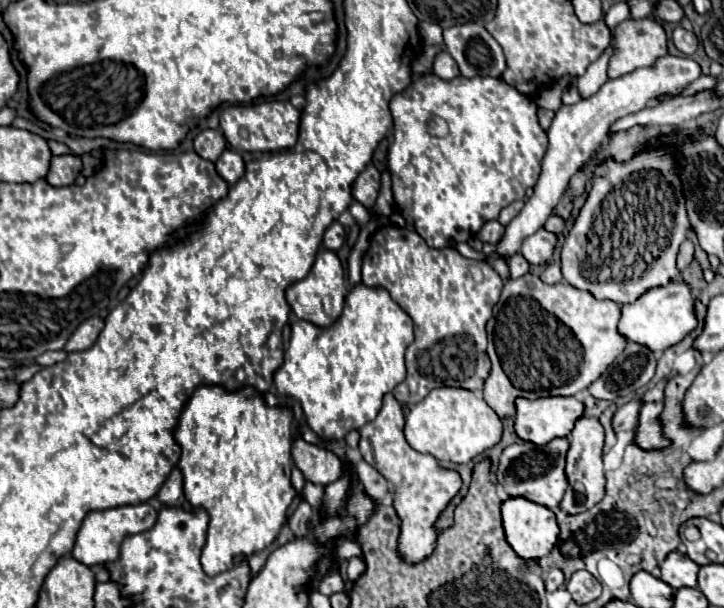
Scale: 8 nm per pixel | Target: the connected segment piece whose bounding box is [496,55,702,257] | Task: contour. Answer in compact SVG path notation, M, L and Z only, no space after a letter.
M664 55L664 57L656 59L656 63L652 67L642 67L642 69L636 69L622 77L608 79L600 87L600 91L594 93L590 99L582 99L572 107L562 105L562 109L556 113L556 117L548 129L550 145L542 159L542 173L534 187L534 195L526 201L524 209L508 223L504 237L496 247L498 255L512 257L514 253L520 251L520 243L528 235L534 235L546 223L548 215L554 211L556 203L562 199L564 191L568 189L568 179L594 155L594 151L606 139L608 129L616 119L642 111L646 107L648 99L652 99L652 97L680 95L686 89L686 85L696 81L700 75L702 75L702 69L694 59Z

